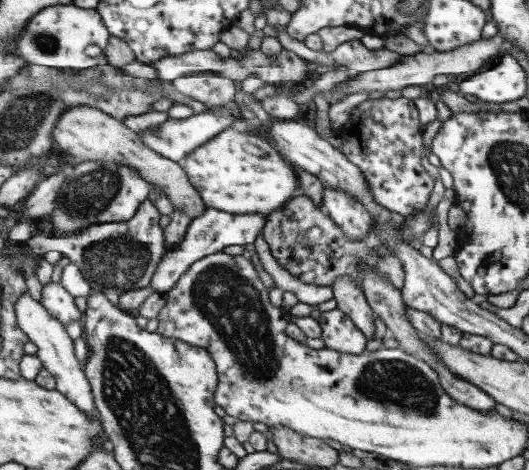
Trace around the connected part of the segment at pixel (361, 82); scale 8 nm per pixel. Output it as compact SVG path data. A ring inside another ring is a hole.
M497 32L494 37L491 36L487 39L479 39L479 41L471 42L469 45L451 49L449 52L439 52L435 50L433 53L428 54L418 53L409 55L390 68L359 73L357 76L353 76L351 81L345 80L345 85L339 83L333 90L327 93L321 93L321 95L327 99L328 103L337 104L344 100L344 98L348 98L351 94L360 92L361 90L367 90L368 92L379 91L388 95L391 93L398 93L408 86L432 84L433 80L435 80L435 76L450 76L465 74L466 72L475 72L475 70L479 69L486 60L498 56L498 50L501 44L503 44L503 33Z

